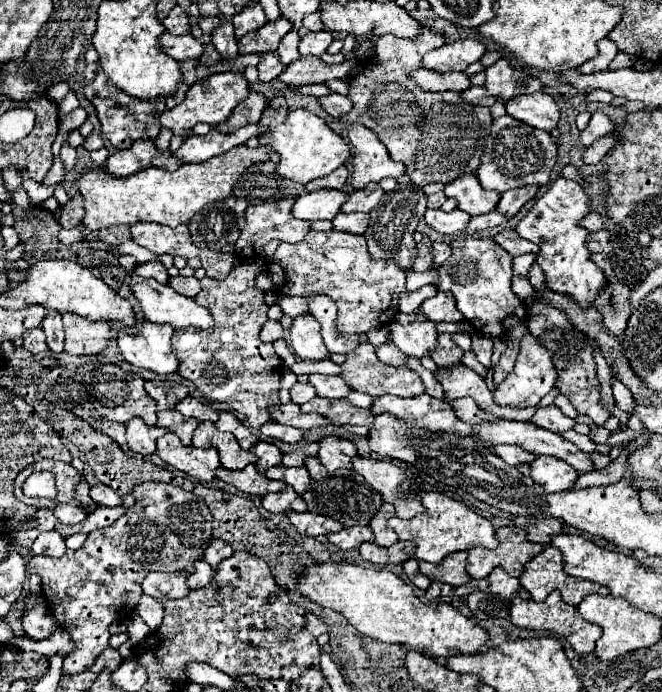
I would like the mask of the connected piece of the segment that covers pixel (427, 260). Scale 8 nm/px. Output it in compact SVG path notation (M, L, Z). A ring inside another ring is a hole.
M415 233L415 245L417 245L417 257L411 265L413 271L427 271L431 267L431 253L429 253L429 245L421 245L421 233Z

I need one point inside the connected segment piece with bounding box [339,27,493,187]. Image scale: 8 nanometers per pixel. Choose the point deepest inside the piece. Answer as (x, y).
(437, 136)

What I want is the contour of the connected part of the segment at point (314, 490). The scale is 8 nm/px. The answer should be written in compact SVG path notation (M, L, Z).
M307 457L305 459L305 467L309 469L311 475L311 483L309 489L301 495L309 507L311 513L321 513L327 517L333 517L337 521L341 521L345 527L355 527L355 525L369 525L369 521L373 519L373 515L377 515L383 499L381 493L371 489L367 485L367 481L355 473L353 469L345 469L345 471L337 471L337 473L329 473L321 461L317 457Z

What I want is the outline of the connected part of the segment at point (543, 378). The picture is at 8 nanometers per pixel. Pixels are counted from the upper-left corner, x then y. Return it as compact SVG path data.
M527 333L521 339L521 351L517 357L517 363L513 371L507 375L507 379L497 387L495 401L499 405L513 405L513 407L537 407L537 403L547 395L547 391L553 389L553 383L557 379L557 371L551 361L551 353L541 345L537 337Z

